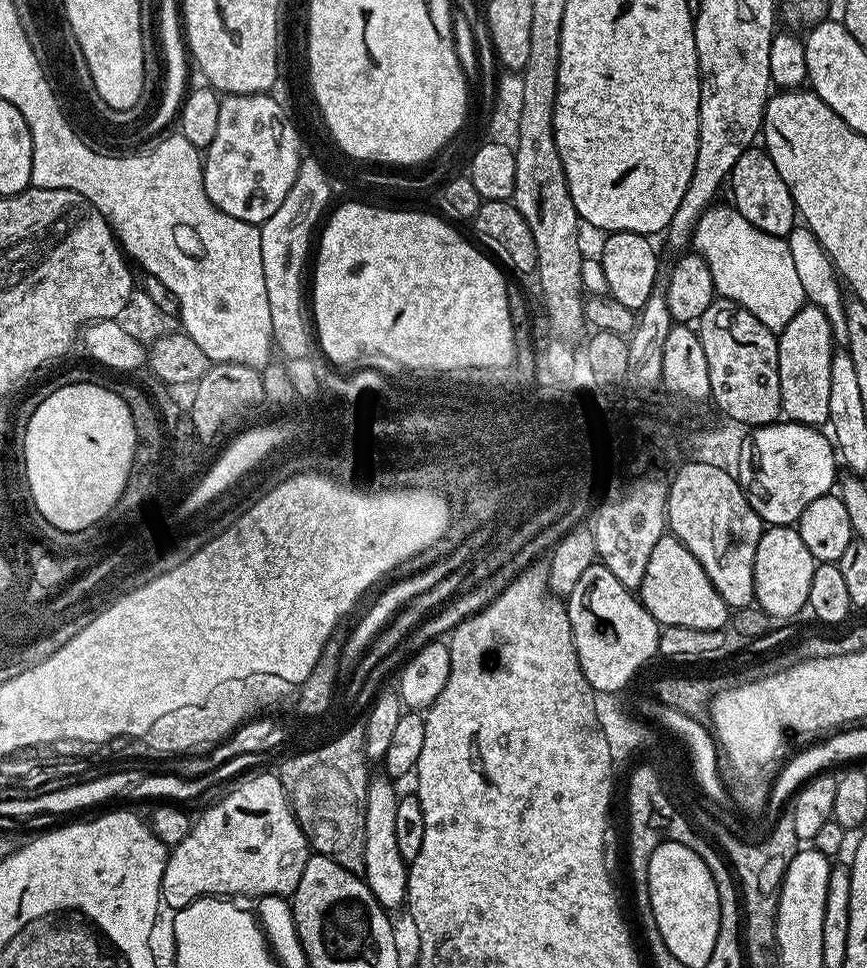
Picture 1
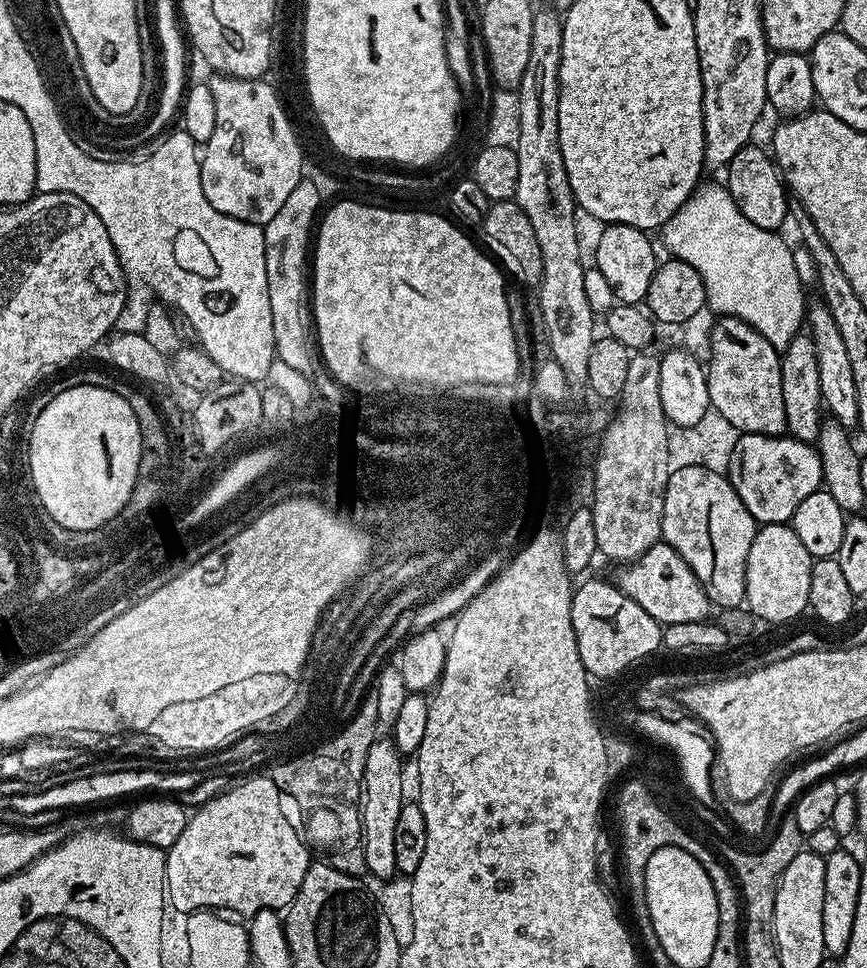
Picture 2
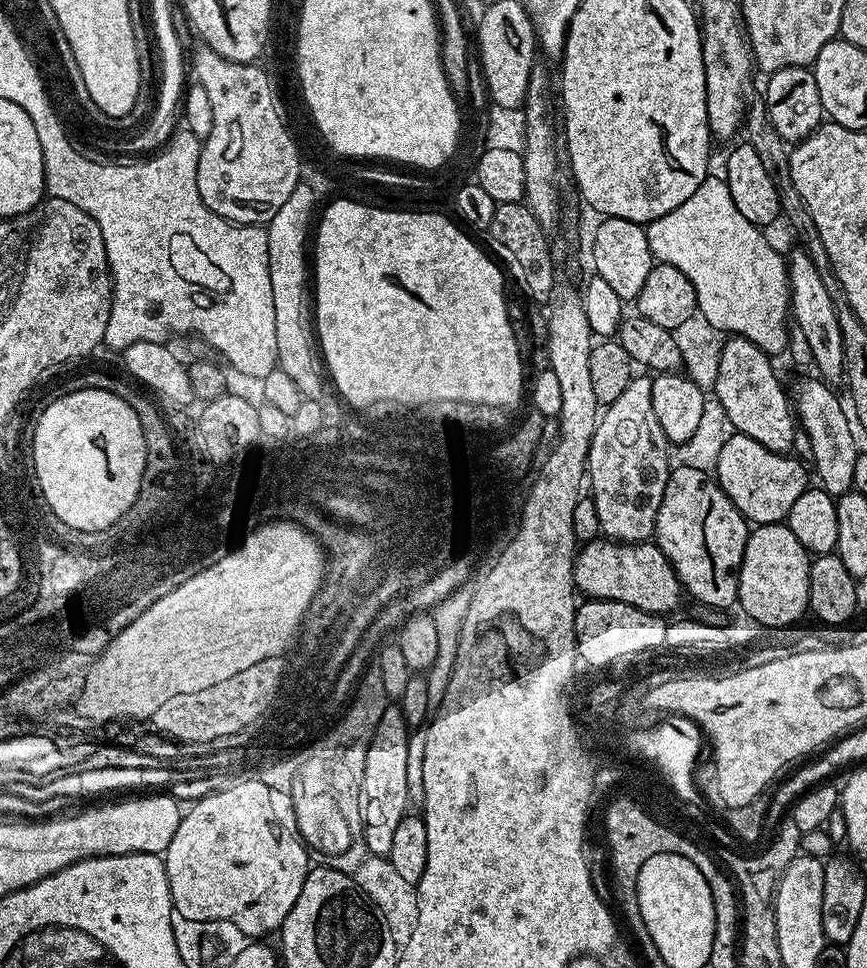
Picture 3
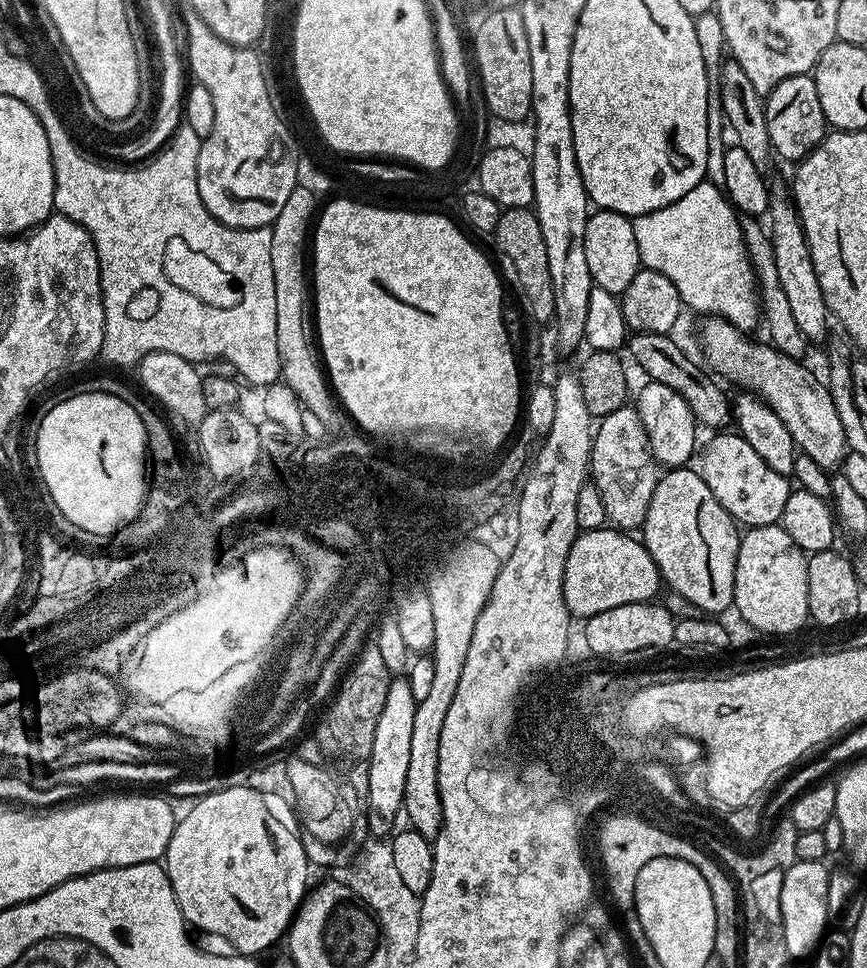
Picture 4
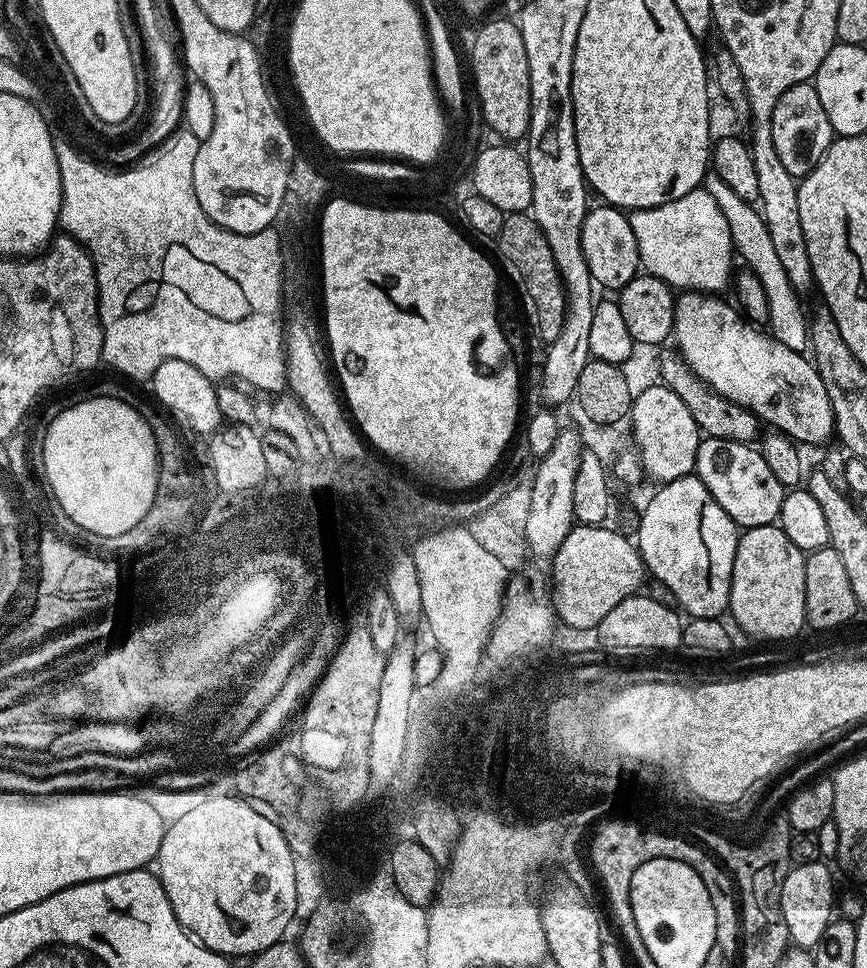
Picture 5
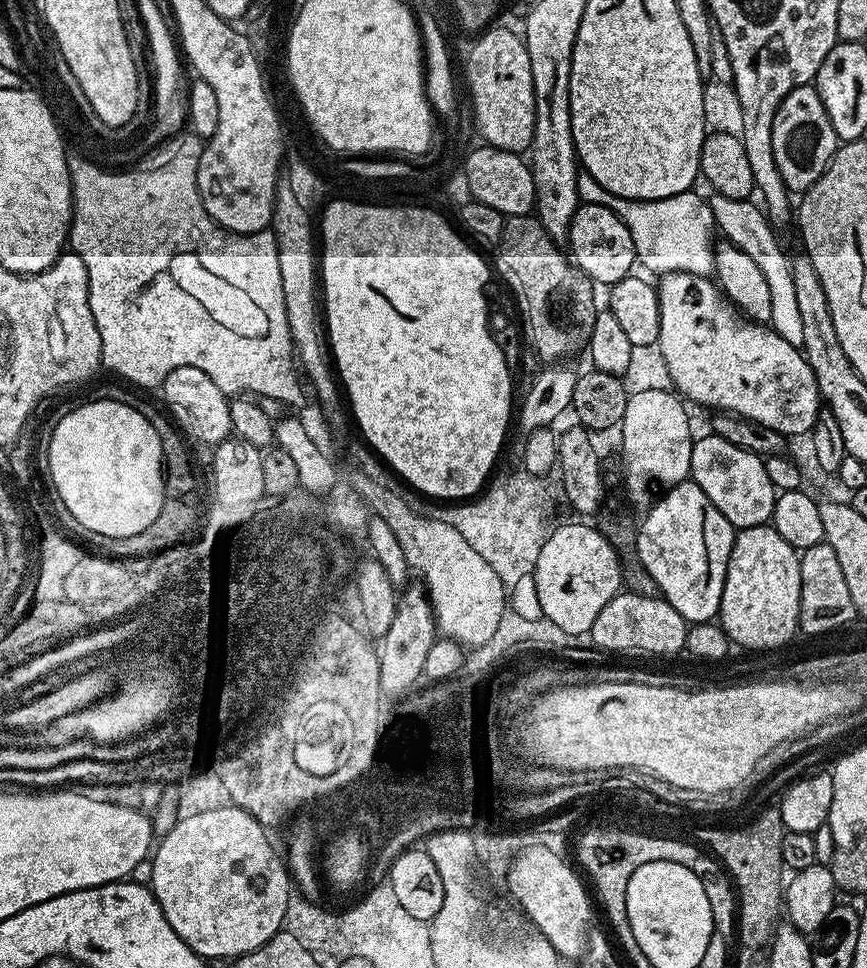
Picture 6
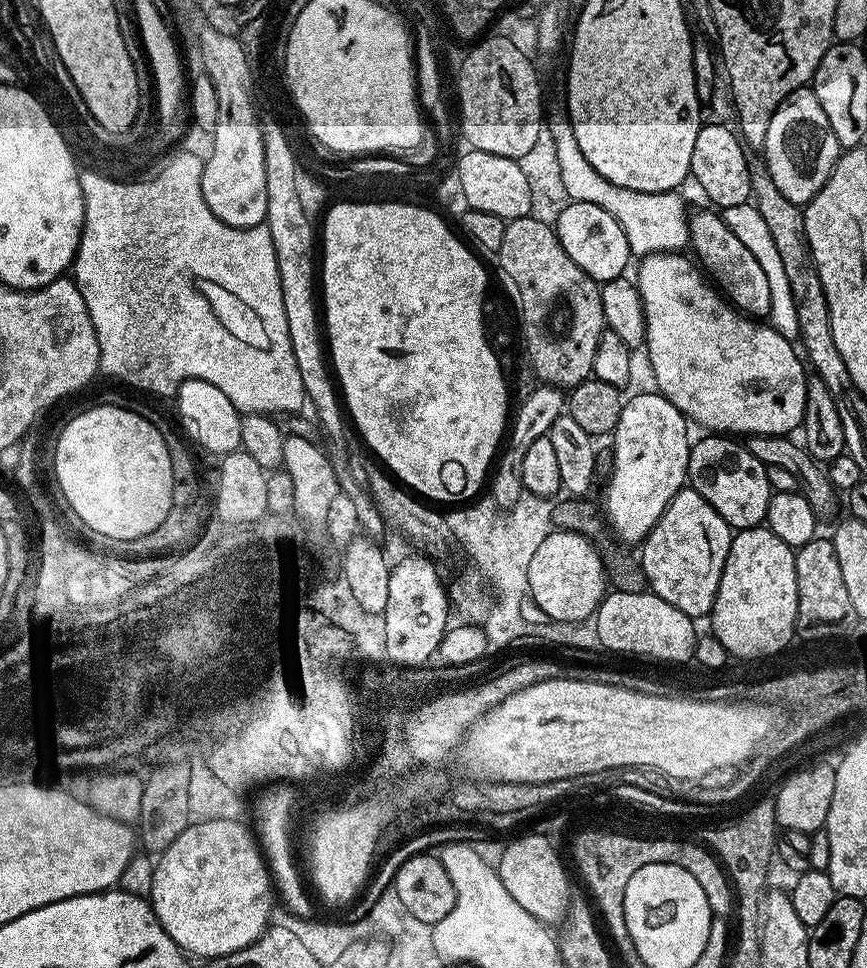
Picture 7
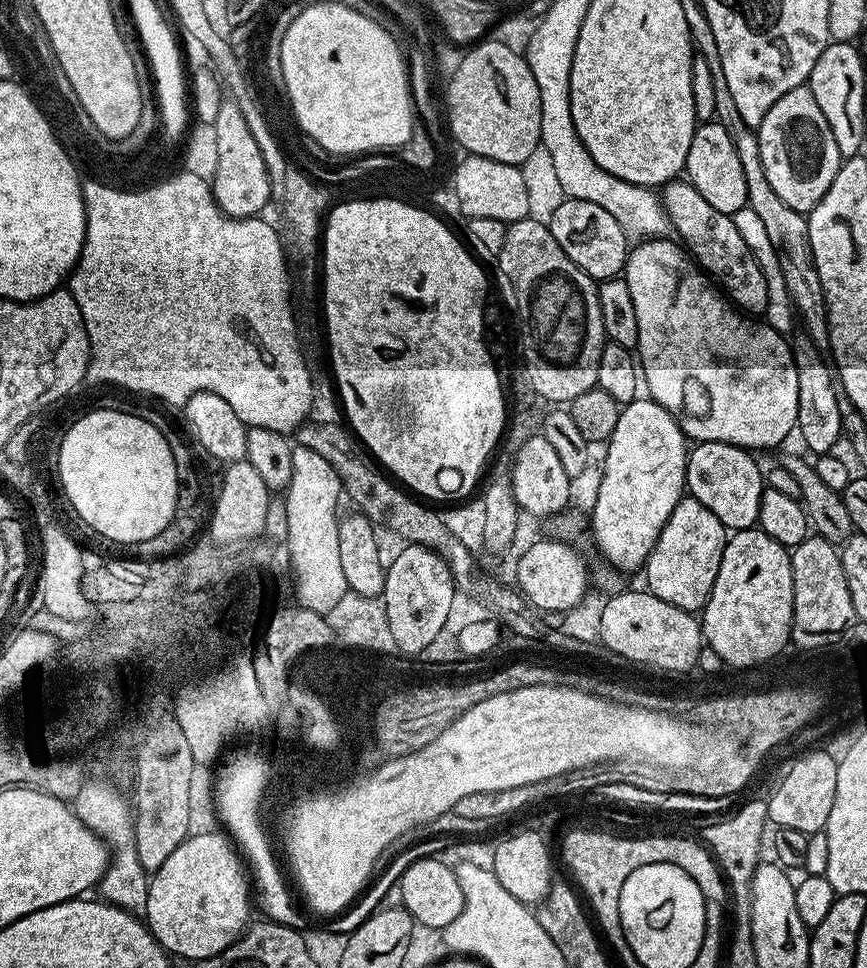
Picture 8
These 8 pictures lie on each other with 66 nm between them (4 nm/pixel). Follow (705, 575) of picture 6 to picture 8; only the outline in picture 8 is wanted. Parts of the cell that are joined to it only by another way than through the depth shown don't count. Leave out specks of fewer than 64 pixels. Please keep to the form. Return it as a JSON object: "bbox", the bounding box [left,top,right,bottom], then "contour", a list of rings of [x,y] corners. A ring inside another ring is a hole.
{"bbox":[642,495,728,613],"contour":[[[685,495],[662,526],[662,534],[658,534],[658,542],[654,542],[654,550],[650,550],[642,569],[643,575],[648,575],[647,591],[662,598],[662,602],[670,602],[670,606],[699,613],[710,598],[714,578],[718,578],[718,566],[728,537],[724,524],[718,522],[702,502]]]}

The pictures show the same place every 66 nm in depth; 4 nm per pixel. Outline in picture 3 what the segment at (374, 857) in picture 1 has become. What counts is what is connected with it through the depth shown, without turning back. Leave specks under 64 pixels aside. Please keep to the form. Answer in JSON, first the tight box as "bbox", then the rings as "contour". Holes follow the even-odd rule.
{"bbox":[360,706,410,857],"contour":[[[389,706],[384,711],[382,722],[374,734],[370,746],[366,750],[366,770],[362,774],[362,786],[360,794],[362,797],[362,839],[369,853],[373,856],[387,857],[390,854],[390,846],[394,843],[394,830],[398,822],[409,811],[408,800],[408,741],[410,739],[409,725],[404,722],[404,714],[399,707]]]}

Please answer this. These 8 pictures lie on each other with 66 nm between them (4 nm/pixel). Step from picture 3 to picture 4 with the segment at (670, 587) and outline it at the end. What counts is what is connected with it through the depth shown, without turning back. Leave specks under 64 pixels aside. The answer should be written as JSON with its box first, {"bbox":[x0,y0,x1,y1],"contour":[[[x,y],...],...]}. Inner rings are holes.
{"bbox":[556,527,654,626],"contour":[[[577,527],[570,542],[566,542],[556,575],[556,600],[569,625],[586,626],[622,602],[641,599],[647,593],[644,591],[648,583],[654,580],[652,565],[639,543],[626,533],[608,527]]]}

